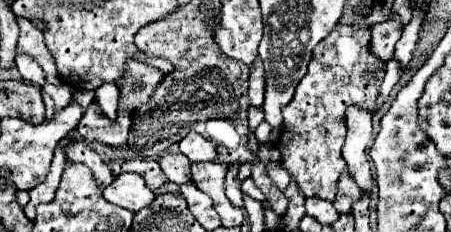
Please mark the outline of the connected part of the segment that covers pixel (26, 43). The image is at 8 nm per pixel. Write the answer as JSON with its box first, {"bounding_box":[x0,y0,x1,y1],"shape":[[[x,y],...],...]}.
{"bounding_box":[18,20,62,86],"shape":[[[18,20],[18,26],[20,26],[20,36],[18,36],[18,52],[26,52],[30,54],[44,70],[46,74],[46,80],[54,86],[60,86],[62,84],[62,78],[56,70],[56,64],[54,64],[54,58],[52,54],[48,52],[46,44],[44,44],[44,36],[28,22],[28,20]]]}

